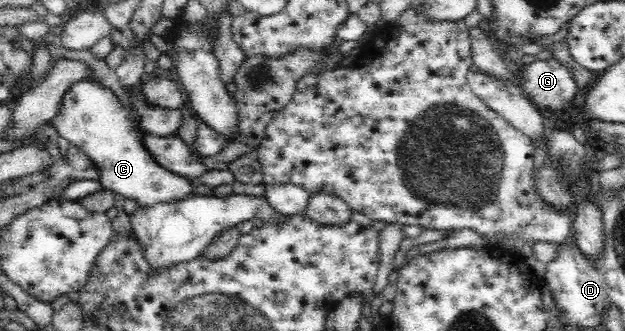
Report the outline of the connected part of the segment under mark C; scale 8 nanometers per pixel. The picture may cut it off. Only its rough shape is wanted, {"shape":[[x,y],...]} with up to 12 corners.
{"shape":[[82,79],[50,122],[140,208],[195,195],[112,89]]}

